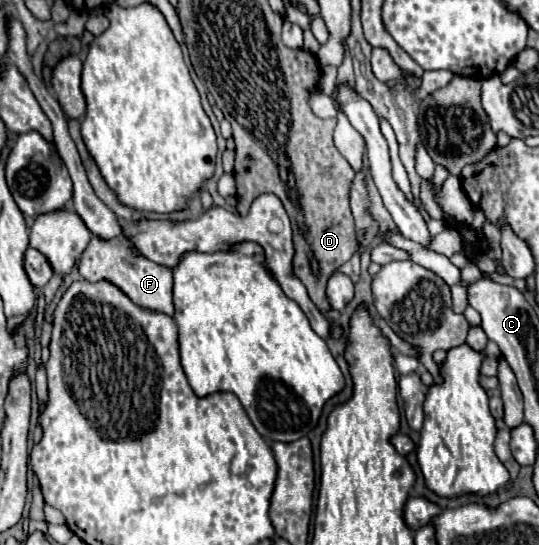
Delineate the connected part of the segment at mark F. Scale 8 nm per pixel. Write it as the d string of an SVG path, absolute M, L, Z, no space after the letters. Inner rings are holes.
M93 236L89 246L85 248L85 252L81 254L79 274L89 282L97 282L97 280L113 282L135 304L139 304L143 308L165 312L169 316L173 314L173 274L171 274L171 268L165 268L161 264L153 264L149 258L141 256L141 252L125 236L115 236L113 240L103 240L103 238Z

